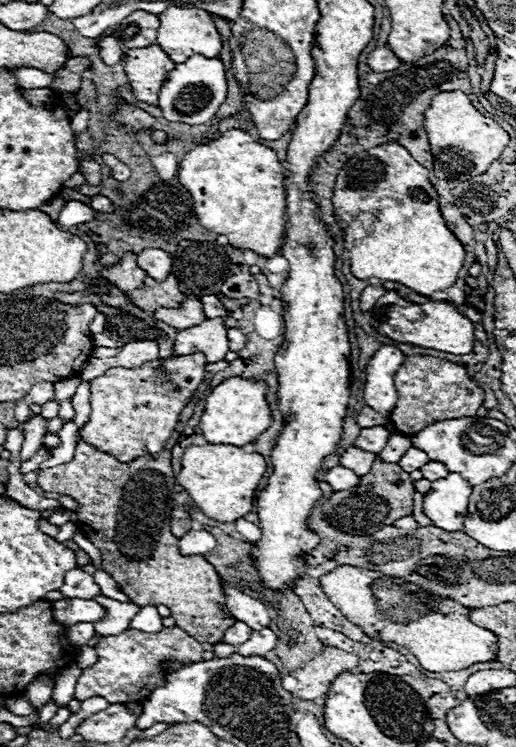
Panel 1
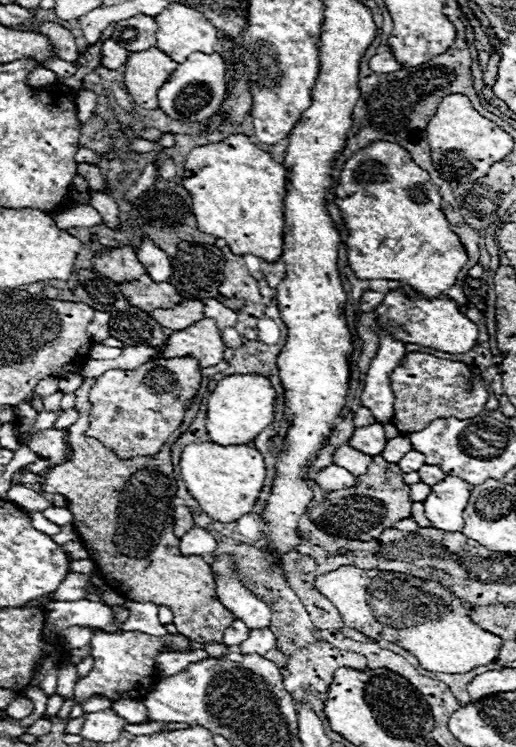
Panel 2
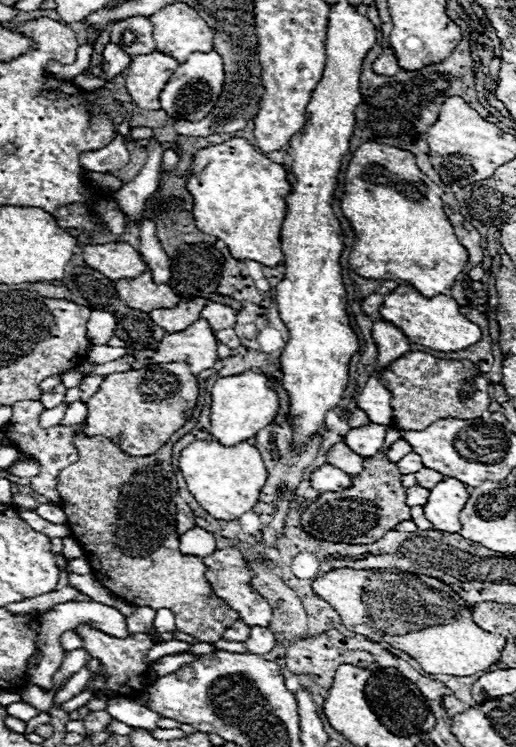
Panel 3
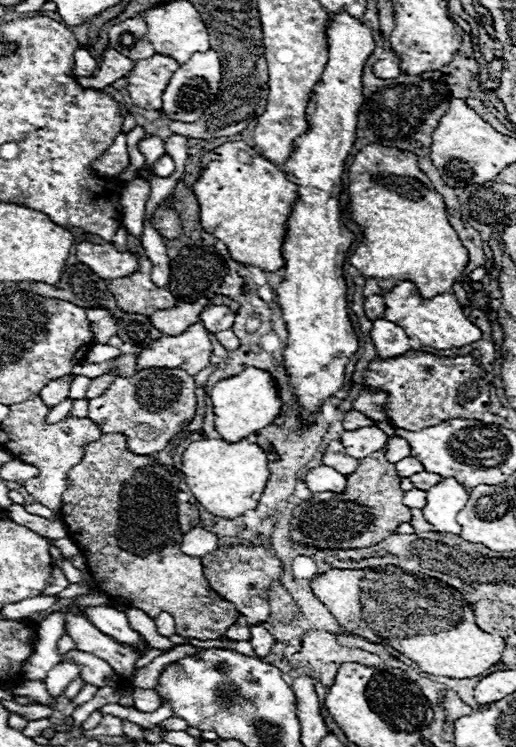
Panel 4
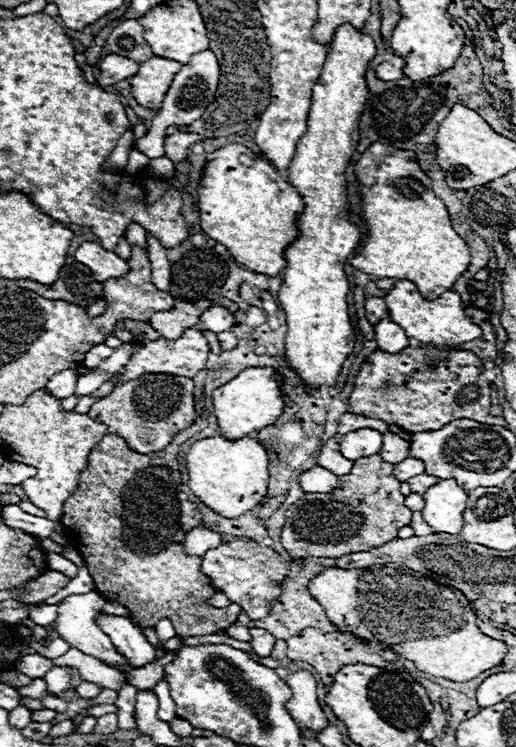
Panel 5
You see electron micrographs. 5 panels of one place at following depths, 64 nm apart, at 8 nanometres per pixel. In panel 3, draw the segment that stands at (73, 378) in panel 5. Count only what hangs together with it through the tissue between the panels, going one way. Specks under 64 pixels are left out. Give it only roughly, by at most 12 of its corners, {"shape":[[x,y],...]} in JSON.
{"shape":[[58,384],[50,392],[42,392],[44,408],[56,408],[64,402],[66,388]]}

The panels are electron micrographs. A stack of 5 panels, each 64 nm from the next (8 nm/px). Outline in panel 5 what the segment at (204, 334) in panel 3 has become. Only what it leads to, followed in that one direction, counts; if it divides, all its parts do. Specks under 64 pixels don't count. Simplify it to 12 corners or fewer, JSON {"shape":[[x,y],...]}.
{"shape":[[200,330],[132,354],[114,384],[144,374],[194,378],[210,348]]}

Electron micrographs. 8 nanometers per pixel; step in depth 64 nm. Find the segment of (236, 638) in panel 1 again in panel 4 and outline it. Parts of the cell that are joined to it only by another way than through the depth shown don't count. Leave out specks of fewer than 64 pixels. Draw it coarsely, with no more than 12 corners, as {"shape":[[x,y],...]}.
{"shape":[[244,616],[226,630],[230,640],[248,640],[250,624]]}

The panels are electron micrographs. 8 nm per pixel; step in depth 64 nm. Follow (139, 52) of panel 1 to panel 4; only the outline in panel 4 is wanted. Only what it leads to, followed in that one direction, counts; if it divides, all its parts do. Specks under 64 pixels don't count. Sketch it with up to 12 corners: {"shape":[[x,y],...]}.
{"shape":[[162,54],[136,60],[128,74],[134,104],[160,110],[180,64]]}

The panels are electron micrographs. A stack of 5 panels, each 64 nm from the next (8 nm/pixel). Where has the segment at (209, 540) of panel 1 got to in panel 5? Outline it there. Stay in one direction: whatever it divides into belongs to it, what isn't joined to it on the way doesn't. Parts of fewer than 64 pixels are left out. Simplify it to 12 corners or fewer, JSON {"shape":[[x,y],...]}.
{"shape":[[198,526],[186,534],[188,554],[202,556],[222,544],[222,534]]}

